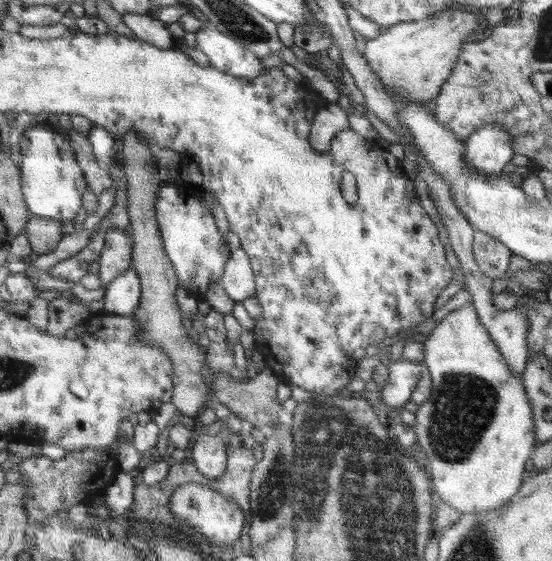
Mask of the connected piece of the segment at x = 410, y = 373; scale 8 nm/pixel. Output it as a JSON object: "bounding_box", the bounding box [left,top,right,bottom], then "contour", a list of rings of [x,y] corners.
{"bounding_box":[380,360,422,407],"contour":[[[411,360],[392,361],[388,365],[390,379],[380,388],[381,399],[392,407],[404,406],[422,378],[422,364]]]}

